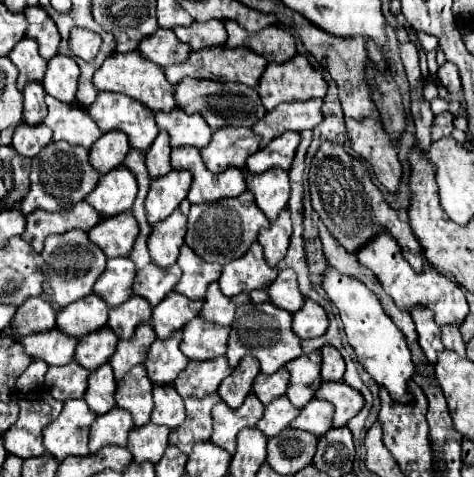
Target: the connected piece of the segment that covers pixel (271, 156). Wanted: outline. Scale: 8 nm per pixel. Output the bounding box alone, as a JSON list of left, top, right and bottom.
[245,133,301,173]

